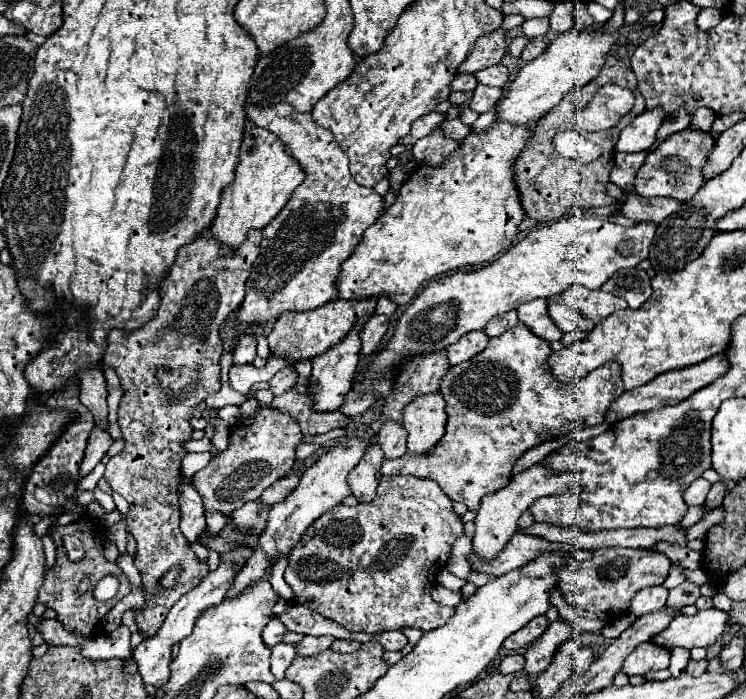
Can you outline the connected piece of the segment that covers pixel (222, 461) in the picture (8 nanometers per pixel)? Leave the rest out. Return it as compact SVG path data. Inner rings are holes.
M260 407L252 423L244 423L240 419L230 427L228 449L214 457L208 467L198 471L192 485L200 493L206 509L216 509L222 515L230 515L236 507L258 499L266 487L292 471L296 461L296 445L300 441L300 425L290 413L274 407Z

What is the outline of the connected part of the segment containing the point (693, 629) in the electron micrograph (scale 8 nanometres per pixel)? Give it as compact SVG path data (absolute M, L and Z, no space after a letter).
M718 609L698 611L694 617L678 615L662 633L654 635L652 641L668 651L672 651L674 647L688 651L694 647L710 647L726 631L726 623L728 613Z

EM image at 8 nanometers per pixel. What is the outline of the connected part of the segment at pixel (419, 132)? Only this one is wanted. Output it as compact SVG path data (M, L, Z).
M436 111L424 115L424 117L420 117L420 119L416 119L416 121L412 123L410 135L406 135L404 139L400 139L400 143L402 143L402 145L414 145L418 139L430 135L436 127L440 127L440 123L442 123L444 119L446 119L446 115L444 115L444 113L436 113Z

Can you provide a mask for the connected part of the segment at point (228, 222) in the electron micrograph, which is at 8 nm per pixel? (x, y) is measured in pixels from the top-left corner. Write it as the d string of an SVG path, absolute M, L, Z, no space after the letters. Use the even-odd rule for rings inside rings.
M250 127L242 139L236 177L222 191L216 219L212 223L212 237L228 245L230 249L236 249L246 239L246 233L250 229L264 229L280 213L292 191L304 181L304 177L306 171L286 151L280 137L264 127Z

